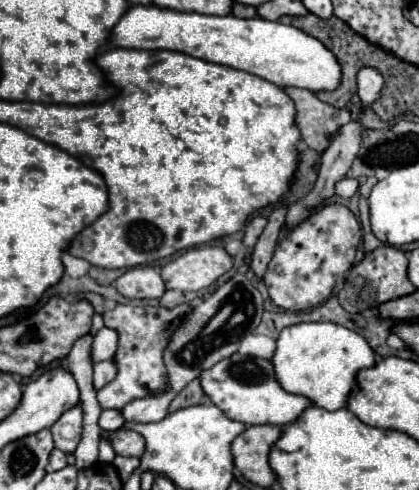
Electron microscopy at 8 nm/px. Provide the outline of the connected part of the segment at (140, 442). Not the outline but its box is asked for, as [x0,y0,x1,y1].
[103,428,145,458]

